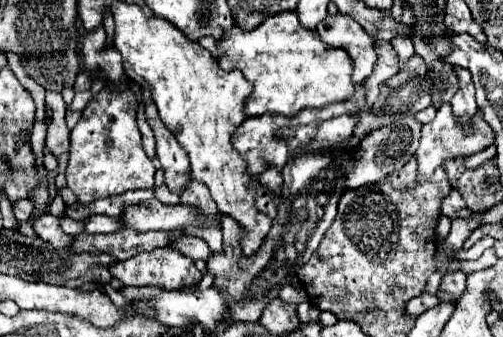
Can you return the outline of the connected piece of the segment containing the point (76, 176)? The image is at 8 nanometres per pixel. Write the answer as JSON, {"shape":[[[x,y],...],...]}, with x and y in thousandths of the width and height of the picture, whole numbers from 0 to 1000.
{"shape":[[[195,273],[183,285],[175,315],[163,332],[159,362],[147,374],[139,392],[139,475],[131,499],[131,552],[151,576],[155,599],[175,611],[195,588],[215,588],[215,582],[235,582],[254,564],[270,558],[302,558],[306,552],[306,487],[302,469],[290,463],[282,439],[282,409],[278,386],[270,368],[270,326],[274,326],[274,297],[266,273]]]}

